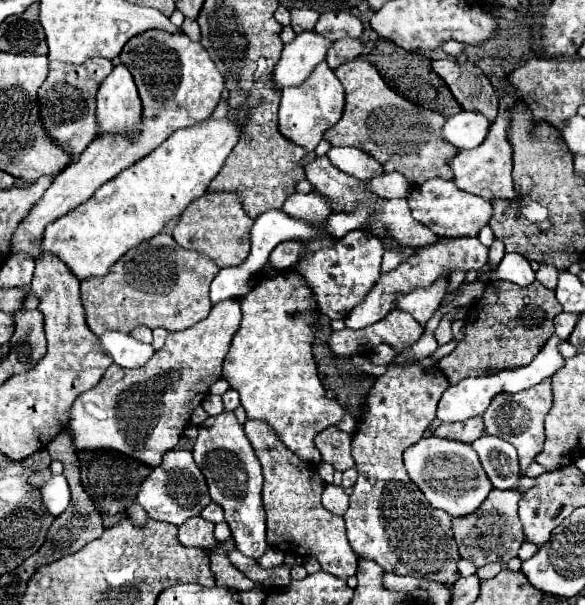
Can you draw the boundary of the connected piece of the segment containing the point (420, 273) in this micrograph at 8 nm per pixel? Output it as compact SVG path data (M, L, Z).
M455 237L455 239L439 239L437 243L431 243L431 247L415 249L411 257L407 257L395 271L383 273L379 281L373 285L373 289L367 293L367 297L353 307L349 317L345 319L345 325L349 329L363 329L367 325L373 325L381 321L387 313L397 309L397 297L407 295L419 287L431 287L433 281L437 281L443 275L451 275L453 271L481 271L487 261L487 247L483 247L475 237Z

